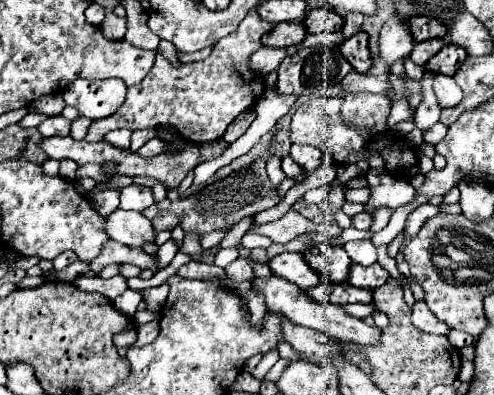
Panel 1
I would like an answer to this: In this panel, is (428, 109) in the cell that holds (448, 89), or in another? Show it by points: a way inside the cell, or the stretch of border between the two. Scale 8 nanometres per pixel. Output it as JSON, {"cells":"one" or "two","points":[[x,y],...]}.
{"cells":"two","points":[[435,74],[433,89],[435,95],[437,96],[438,104],[442,108]]}

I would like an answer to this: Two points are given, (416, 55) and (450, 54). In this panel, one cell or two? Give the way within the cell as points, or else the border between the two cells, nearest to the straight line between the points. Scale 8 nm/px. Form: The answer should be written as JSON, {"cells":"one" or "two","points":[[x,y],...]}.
{"cells":"two","points":[[424,67],[426,64],[428,64],[429,59],[431,59],[431,57],[434,57],[448,42]]}

